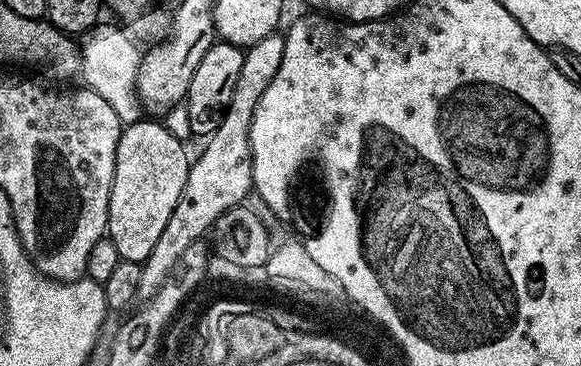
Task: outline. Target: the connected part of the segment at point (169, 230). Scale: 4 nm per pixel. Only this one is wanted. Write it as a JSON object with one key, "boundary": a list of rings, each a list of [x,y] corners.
{"boundary":[[[277,31],[244,49],[242,72],[234,83],[234,95],[230,95],[222,123],[218,123],[211,137],[203,142],[204,150],[197,157],[195,154],[189,164],[186,187],[182,187],[182,195],[178,195],[178,207],[174,207],[162,236],[158,243],[154,243],[154,251],[150,251],[141,264],[142,280],[138,283],[141,298],[154,296],[187,249],[203,242],[204,236],[213,232],[216,220],[226,211],[243,206],[248,193],[250,197],[253,192],[250,123],[254,119],[258,99],[264,97],[266,87],[270,87],[274,75],[278,75],[278,67],[282,67],[284,36],[283,32]]]}

